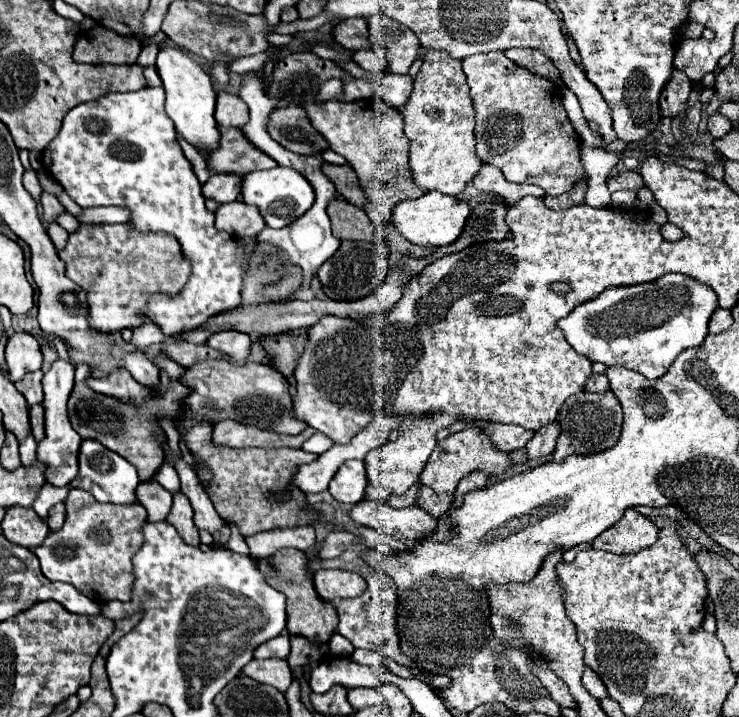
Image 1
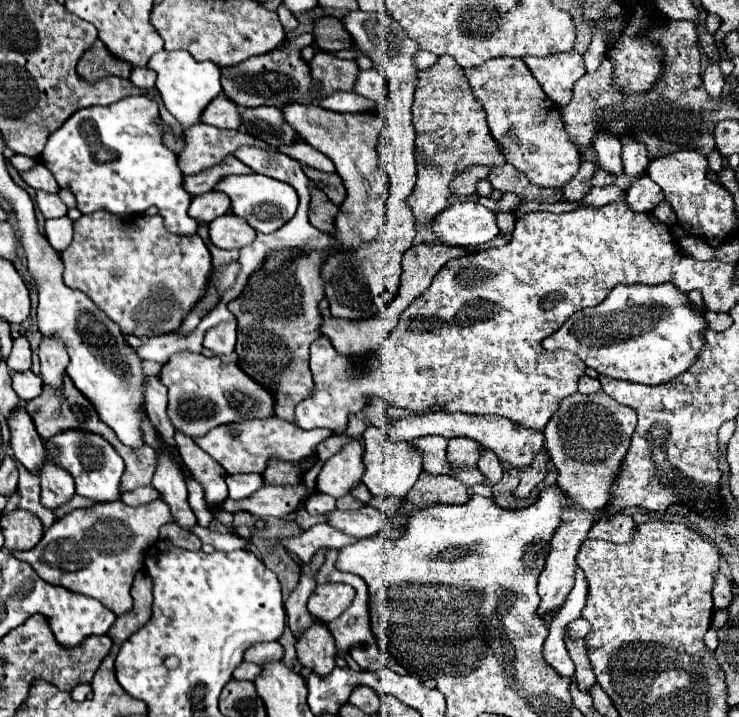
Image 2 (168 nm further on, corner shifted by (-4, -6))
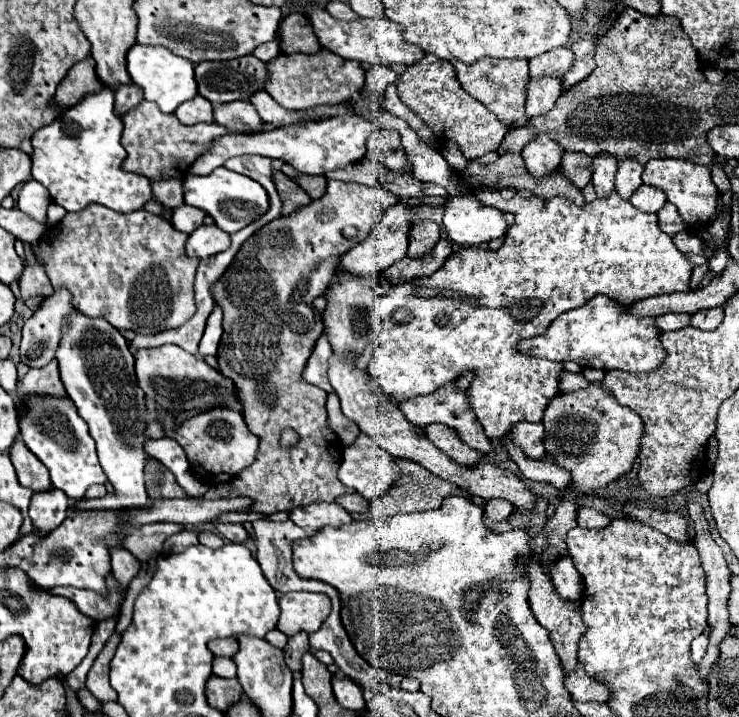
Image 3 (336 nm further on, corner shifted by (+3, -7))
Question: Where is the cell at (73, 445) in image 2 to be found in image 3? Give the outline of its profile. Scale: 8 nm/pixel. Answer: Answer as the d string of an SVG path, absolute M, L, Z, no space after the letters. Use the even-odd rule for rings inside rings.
M27 395L19 409L19 429L27 449L49 469L53 487L61 489L69 499L81 499L91 485L107 481L93 447L89 427L79 417L77 407L69 397Z

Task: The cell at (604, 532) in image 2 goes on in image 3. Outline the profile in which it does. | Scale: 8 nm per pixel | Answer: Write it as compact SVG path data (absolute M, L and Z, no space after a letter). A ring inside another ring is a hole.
M579 507L577 509L577 525L583 529L601 529L607 527L611 519L605 513L599 513L591 507Z

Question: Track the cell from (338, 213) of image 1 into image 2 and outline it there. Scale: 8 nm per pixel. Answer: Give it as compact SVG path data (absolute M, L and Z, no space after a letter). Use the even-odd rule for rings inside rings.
M312 188L312 208L308 210L312 224L322 232L332 234L336 230L334 226L336 212L338 212L338 206L332 204L324 192L320 192L318 188Z

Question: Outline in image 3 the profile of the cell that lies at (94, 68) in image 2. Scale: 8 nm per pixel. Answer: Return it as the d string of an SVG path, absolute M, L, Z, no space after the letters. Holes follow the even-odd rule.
M89 57L89 59L71 67L67 77L59 83L55 97L53 97L53 103L61 109L65 105L65 109L67 109L73 103L77 103L83 95L93 93L101 87L103 87L103 83L95 75L95 61Z

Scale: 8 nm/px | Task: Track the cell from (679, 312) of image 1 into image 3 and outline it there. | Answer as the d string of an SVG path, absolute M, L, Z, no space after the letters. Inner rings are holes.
M597 295L585 305L559 315L543 335L523 339L517 349L523 355L551 361L575 361L581 367L641 373L659 367L665 359L665 349L661 347L659 333L661 331L655 327L655 319L629 319L629 315L625 315L625 307L613 303L605 295Z

